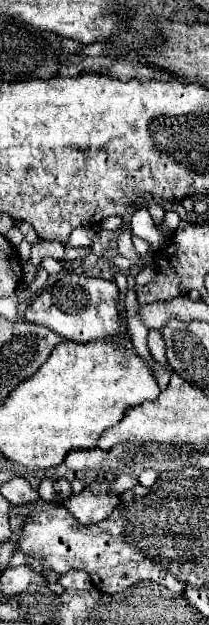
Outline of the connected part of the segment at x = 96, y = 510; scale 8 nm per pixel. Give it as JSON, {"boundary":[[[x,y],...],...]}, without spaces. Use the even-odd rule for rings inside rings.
{"boundary":[[[94,482],[90,490],[82,490],[80,494],[64,500],[64,506],[78,520],[78,524],[96,524],[110,516],[110,510],[114,510],[114,506],[118,504],[118,496],[108,494],[108,486],[108,482]]]}

